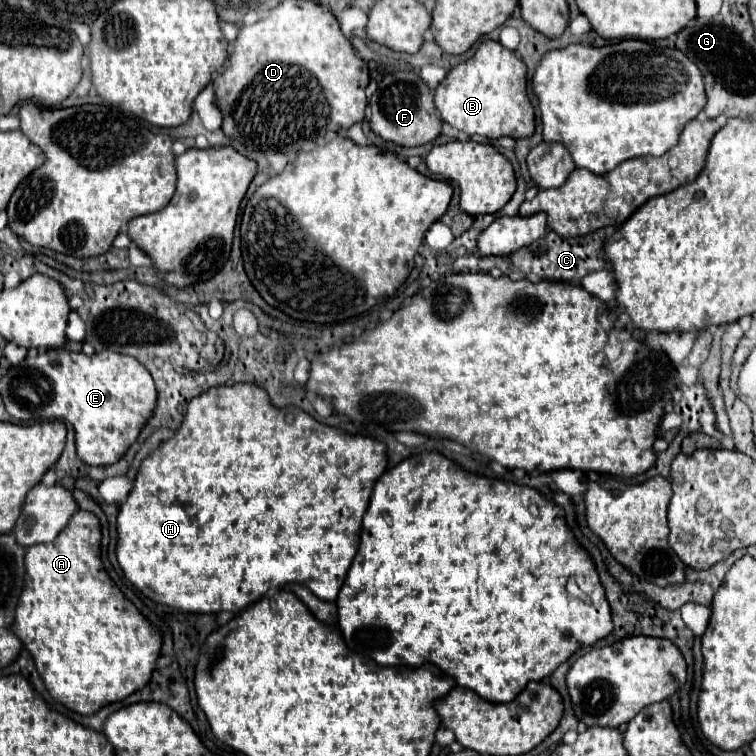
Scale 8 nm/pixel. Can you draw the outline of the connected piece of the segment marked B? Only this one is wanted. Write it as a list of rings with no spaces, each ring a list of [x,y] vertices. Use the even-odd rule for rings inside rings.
[[[484,41],[470,59],[452,67],[434,91],[434,105],[444,123],[468,137],[498,139],[508,135],[520,139],[534,133],[534,109],[526,93],[526,65],[498,41]]]

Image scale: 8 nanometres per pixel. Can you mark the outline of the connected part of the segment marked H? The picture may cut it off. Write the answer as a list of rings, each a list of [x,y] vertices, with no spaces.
[[[254,383],[212,387],[188,403],[188,413],[180,429],[176,431],[176,435],[162,441],[142,461],[134,479],[134,487],[128,499],[120,505],[118,519],[116,519],[118,565],[124,571],[124,577],[134,587],[138,587],[146,597],[186,613],[220,613],[220,611],[240,613],[250,603],[264,597],[270,589],[284,587],[288,583],[300,583],[308,587],[322,601],[336,601],[340,585],[344,583],[344,573],[348,573],[348,565],[352,563],[352,557],[356,555],[358,549],[360,521],[368,507],[372,487],[384,471],[386,471],[386,445],[382,441],[348,435],[340,429],[322,425],[298,407],[276,409],[270,405],[268,395]]]

